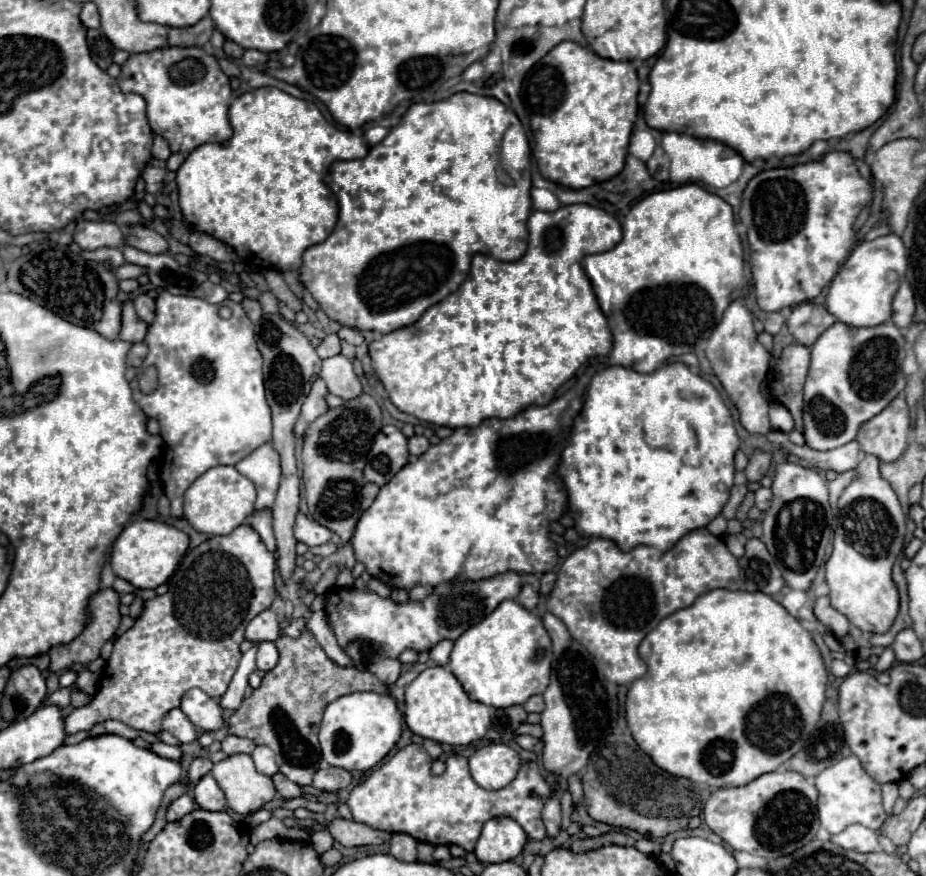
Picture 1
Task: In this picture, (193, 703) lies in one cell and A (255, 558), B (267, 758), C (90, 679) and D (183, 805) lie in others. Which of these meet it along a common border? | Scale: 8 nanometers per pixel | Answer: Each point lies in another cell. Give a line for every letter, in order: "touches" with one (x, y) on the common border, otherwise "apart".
A: touches (199, 689)
B: apart
C: apart
D: apart

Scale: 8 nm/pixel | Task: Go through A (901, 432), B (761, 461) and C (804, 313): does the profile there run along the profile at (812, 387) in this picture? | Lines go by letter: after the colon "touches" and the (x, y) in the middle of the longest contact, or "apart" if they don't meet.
A: touches (873, 416)
B: apart
C: touches (822, 333)

